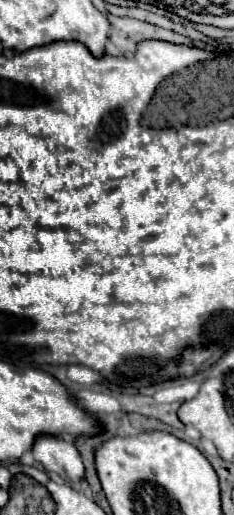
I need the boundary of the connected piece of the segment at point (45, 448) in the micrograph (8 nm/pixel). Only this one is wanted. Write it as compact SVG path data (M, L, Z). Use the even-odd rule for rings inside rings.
M39 435L31 453L35 461L41 463L43 469L49 473L65 477L73 483L81 483L85 479L85 467L79 457L79 451L73 443L61 437Z

